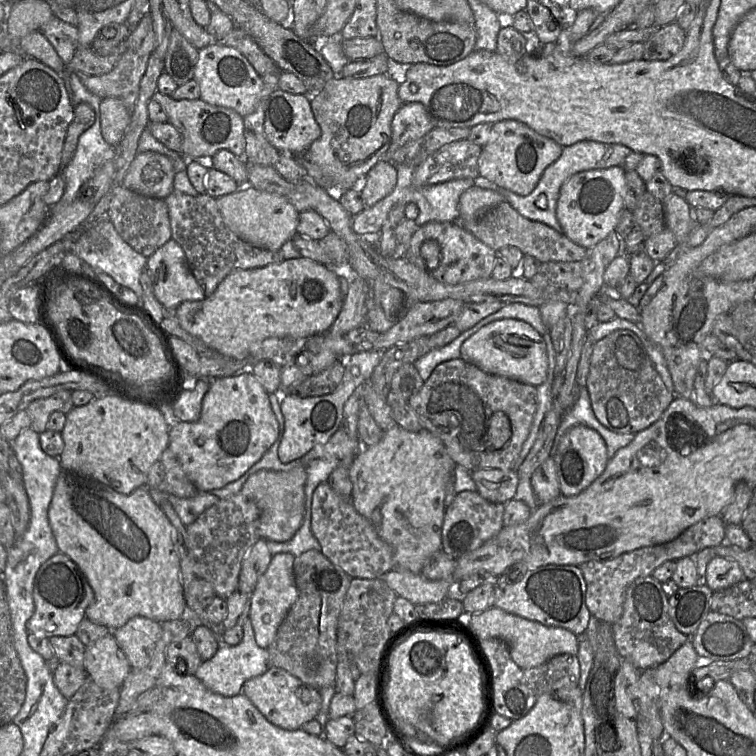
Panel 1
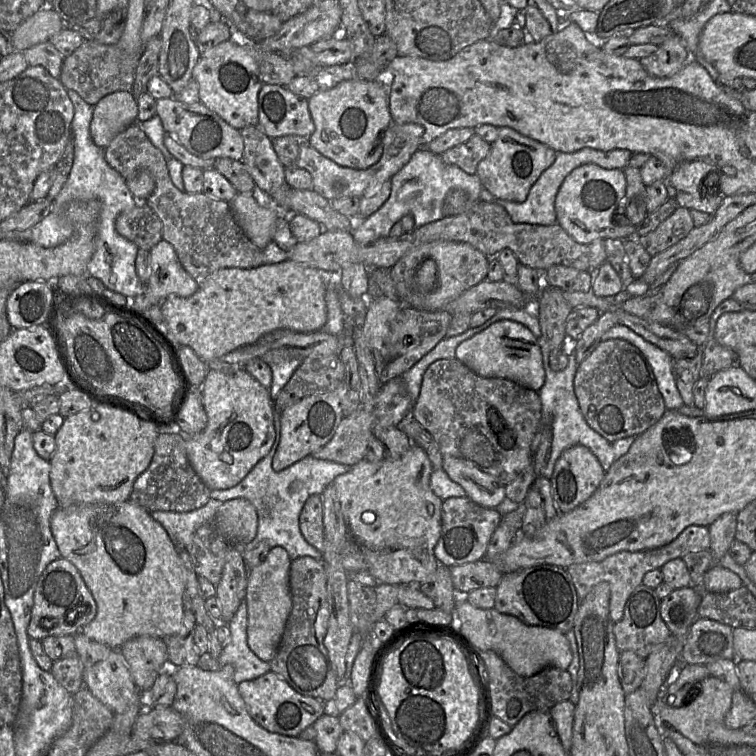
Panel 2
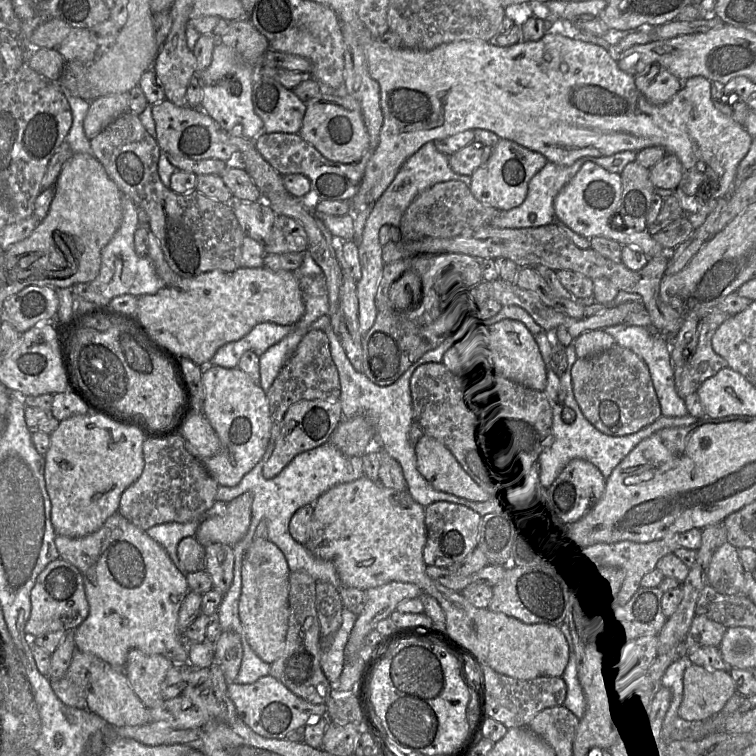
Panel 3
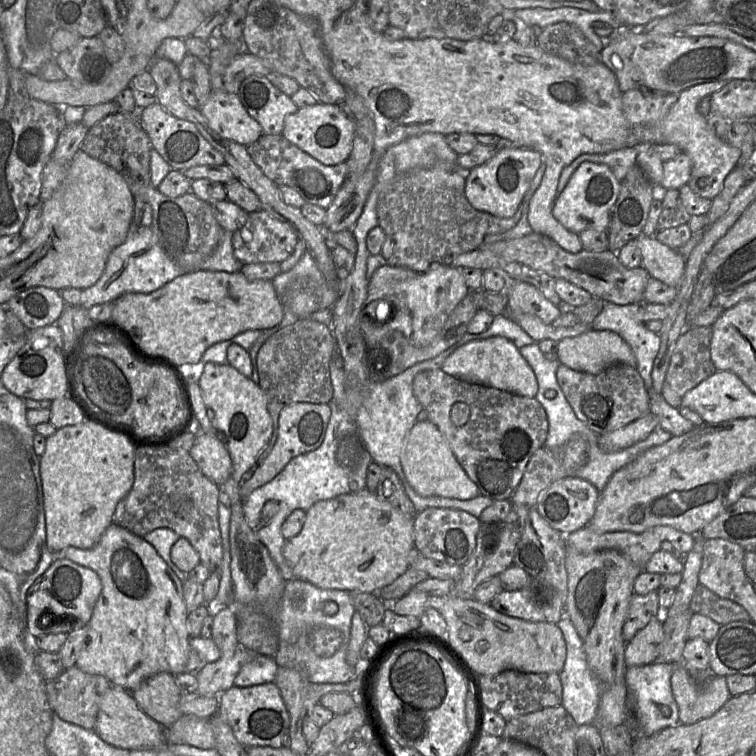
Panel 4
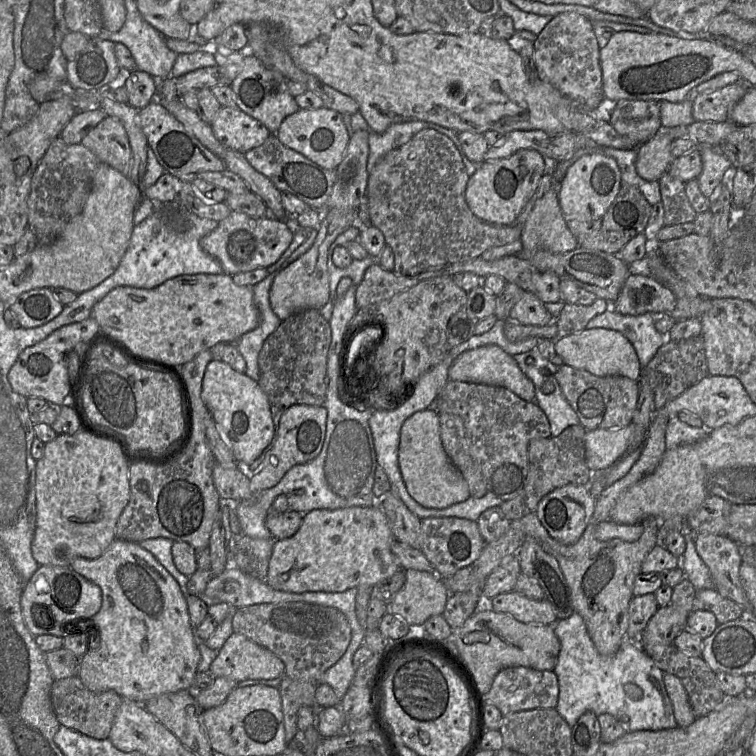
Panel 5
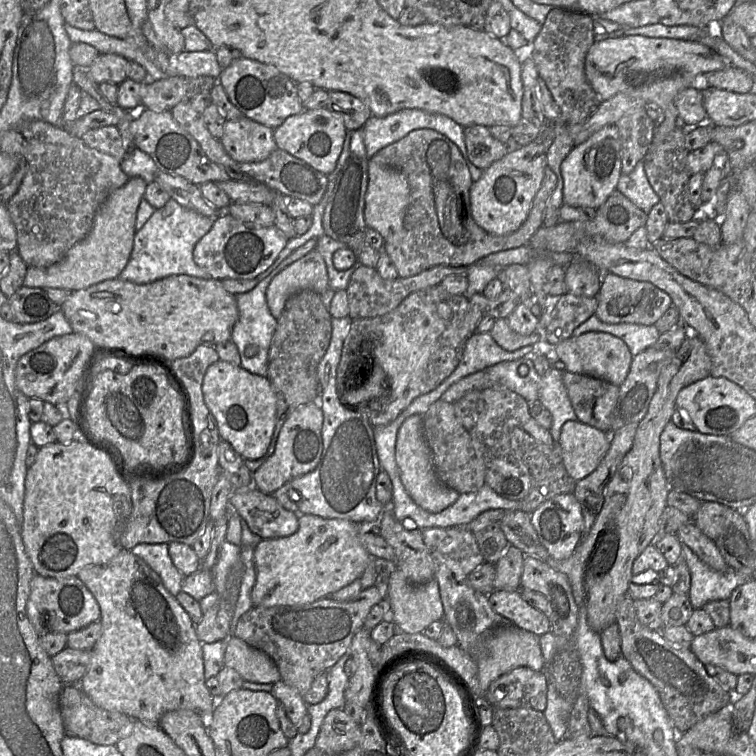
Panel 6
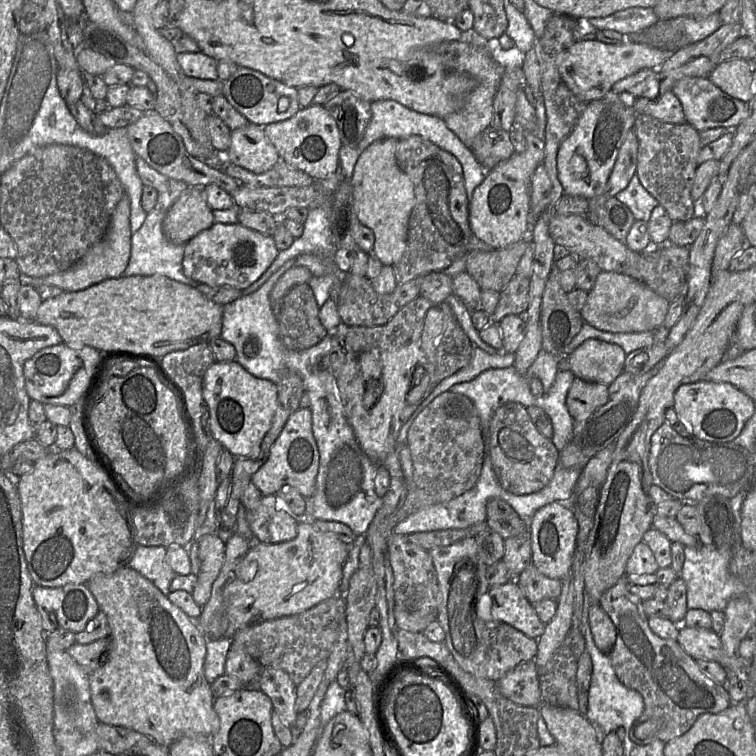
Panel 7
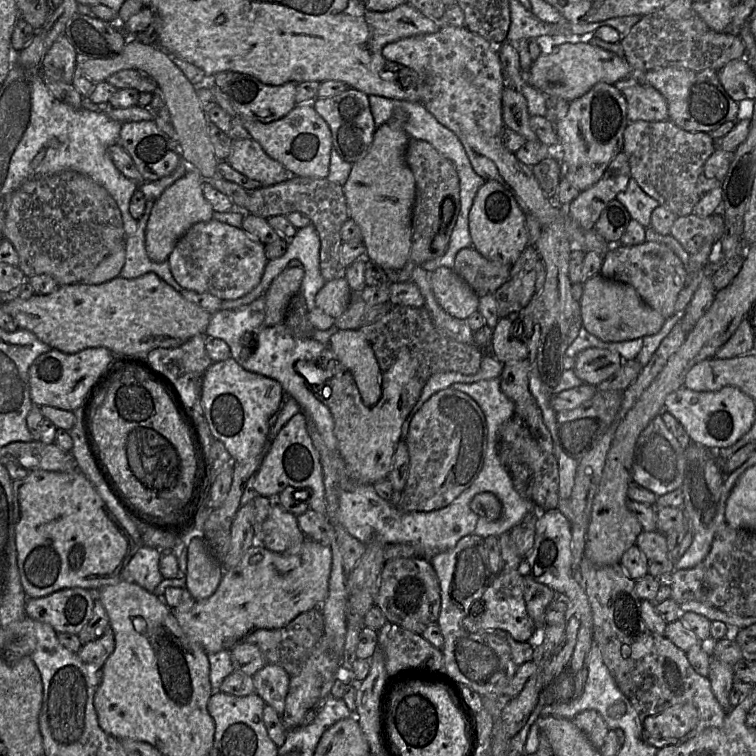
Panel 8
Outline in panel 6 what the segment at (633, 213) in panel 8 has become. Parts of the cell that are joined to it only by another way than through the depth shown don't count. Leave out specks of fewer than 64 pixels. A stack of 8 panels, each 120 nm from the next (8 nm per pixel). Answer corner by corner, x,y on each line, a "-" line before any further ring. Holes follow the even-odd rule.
639,161
628,175
621,174
616,191
626,196
646,214
649,214
655,204
660,203
659,196
647,179
643,161

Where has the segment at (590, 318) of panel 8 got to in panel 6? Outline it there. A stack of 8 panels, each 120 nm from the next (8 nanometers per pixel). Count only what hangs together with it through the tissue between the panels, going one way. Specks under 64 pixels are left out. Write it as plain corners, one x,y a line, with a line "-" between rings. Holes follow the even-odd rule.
603,273
597,295
595,316
608,324
655,325
660,317
673,305
671,297
649,282
635,281
612,273

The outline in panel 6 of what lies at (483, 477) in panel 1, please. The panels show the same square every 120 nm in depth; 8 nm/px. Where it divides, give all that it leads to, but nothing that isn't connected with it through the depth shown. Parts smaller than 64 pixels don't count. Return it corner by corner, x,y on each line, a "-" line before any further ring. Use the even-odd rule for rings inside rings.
421,415
409,416
398,429
395,459
404,489
411,499
425,511
439,513
458,499
460,494
443,484
435,472
431,452
424,437

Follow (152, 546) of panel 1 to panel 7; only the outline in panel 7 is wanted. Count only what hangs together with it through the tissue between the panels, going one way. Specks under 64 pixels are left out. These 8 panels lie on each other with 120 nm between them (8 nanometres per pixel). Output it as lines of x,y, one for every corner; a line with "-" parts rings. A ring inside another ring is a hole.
128,565
120,567
111,574
96,575
92,577
86,585
96,599
100,611
104,612
107,616
110,627
110,644
108,650
100,666
91,672
89,677
91,702
99,722
135,730
166,749
175,741
185,736
212,737
219,729
219,718
213,709
215,698
211,692
210,684
207,682
204,675
207,639
197,623
190,619
179,607
170,602
166,595
164,595
150,580

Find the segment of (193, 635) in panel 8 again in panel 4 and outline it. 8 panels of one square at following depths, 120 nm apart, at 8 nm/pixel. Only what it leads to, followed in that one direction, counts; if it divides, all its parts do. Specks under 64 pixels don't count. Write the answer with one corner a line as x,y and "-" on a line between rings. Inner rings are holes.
366,488
314,503
306,510
301,531
295,537
286,540
282,554
296,579
309,582
321,589
377,593
393,583
410,567
408,555
414,548
413,525
414,517
397,510

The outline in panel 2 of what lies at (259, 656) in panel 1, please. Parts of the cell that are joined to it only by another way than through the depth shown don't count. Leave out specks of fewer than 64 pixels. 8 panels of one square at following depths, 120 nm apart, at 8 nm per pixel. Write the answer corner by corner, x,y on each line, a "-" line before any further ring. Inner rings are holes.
242,601
239,608
227,623
230,630
230,641
222,647
217,658
208,653
200,655
197,666
205,670
217,670
224,665
234,668
234,682
253,680
270,671
269,662
258,658
247,644
247,607

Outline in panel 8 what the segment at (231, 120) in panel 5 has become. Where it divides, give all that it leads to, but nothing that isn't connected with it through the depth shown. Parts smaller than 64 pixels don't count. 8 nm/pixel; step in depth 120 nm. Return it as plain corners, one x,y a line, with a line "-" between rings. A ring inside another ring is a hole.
253,138
233,140
228,158
233,169
267,187
291,177
278,161
272,159

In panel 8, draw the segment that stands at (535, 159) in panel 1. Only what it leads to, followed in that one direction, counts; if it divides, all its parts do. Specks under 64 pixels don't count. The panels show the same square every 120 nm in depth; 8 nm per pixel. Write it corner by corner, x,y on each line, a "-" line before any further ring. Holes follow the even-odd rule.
504,87
501,97
502,120
504,125
520,134
526,141
538,140
531,130
527,102
524,96
512,87
-
486,181
477,191
469,213
472,247
483,257
513,265
528,246
525,214
512,192
499,182

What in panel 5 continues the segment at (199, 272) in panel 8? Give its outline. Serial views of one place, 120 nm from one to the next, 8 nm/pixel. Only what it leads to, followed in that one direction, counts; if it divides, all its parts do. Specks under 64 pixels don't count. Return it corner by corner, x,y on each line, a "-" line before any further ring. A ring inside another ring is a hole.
232,211
215,230
201,238
200,246
220,262
223,273
235,275
274,264
289,247
293,236
294,226
288,220
278,220
270,215
252,218

